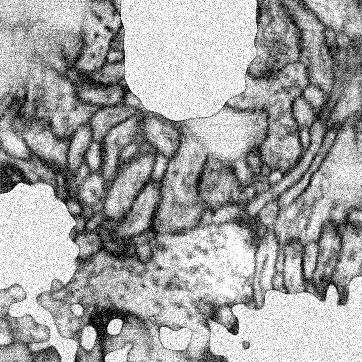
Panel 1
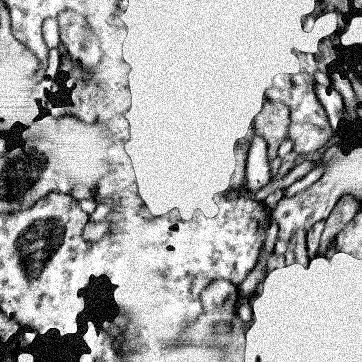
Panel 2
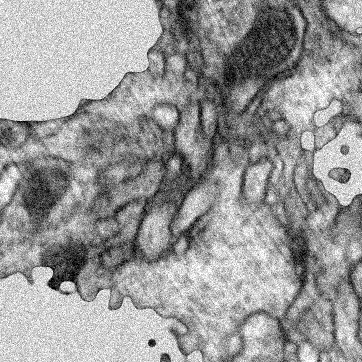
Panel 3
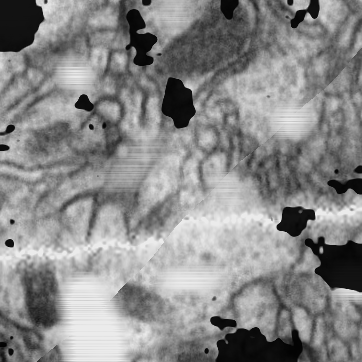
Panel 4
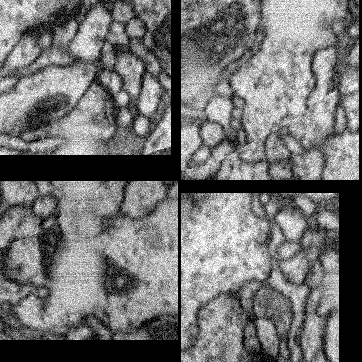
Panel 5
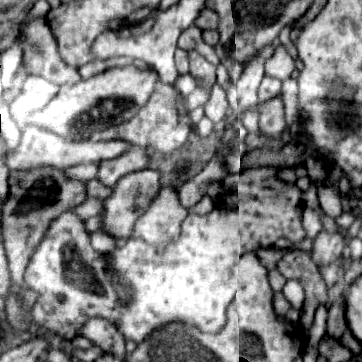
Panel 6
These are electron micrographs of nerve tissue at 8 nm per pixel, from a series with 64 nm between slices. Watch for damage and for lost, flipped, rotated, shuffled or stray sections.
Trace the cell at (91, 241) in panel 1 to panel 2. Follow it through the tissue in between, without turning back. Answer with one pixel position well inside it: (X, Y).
(93, 232)

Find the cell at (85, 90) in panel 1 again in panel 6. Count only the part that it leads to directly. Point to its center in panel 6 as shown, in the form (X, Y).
(186, 84)

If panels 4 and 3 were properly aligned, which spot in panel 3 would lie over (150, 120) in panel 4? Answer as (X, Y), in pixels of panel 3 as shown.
(204, 133)

